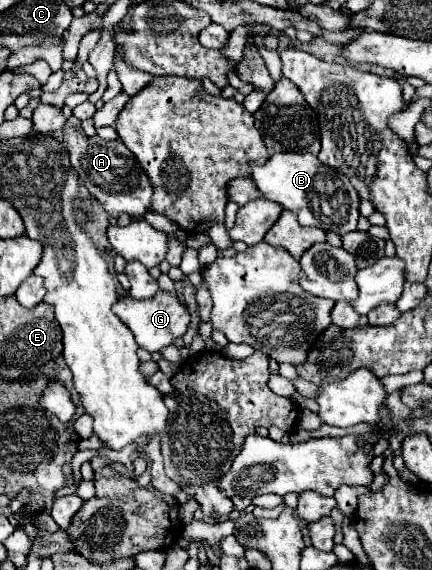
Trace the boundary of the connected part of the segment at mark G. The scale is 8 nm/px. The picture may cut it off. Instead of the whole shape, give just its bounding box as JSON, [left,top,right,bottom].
[114,291,190,353]

